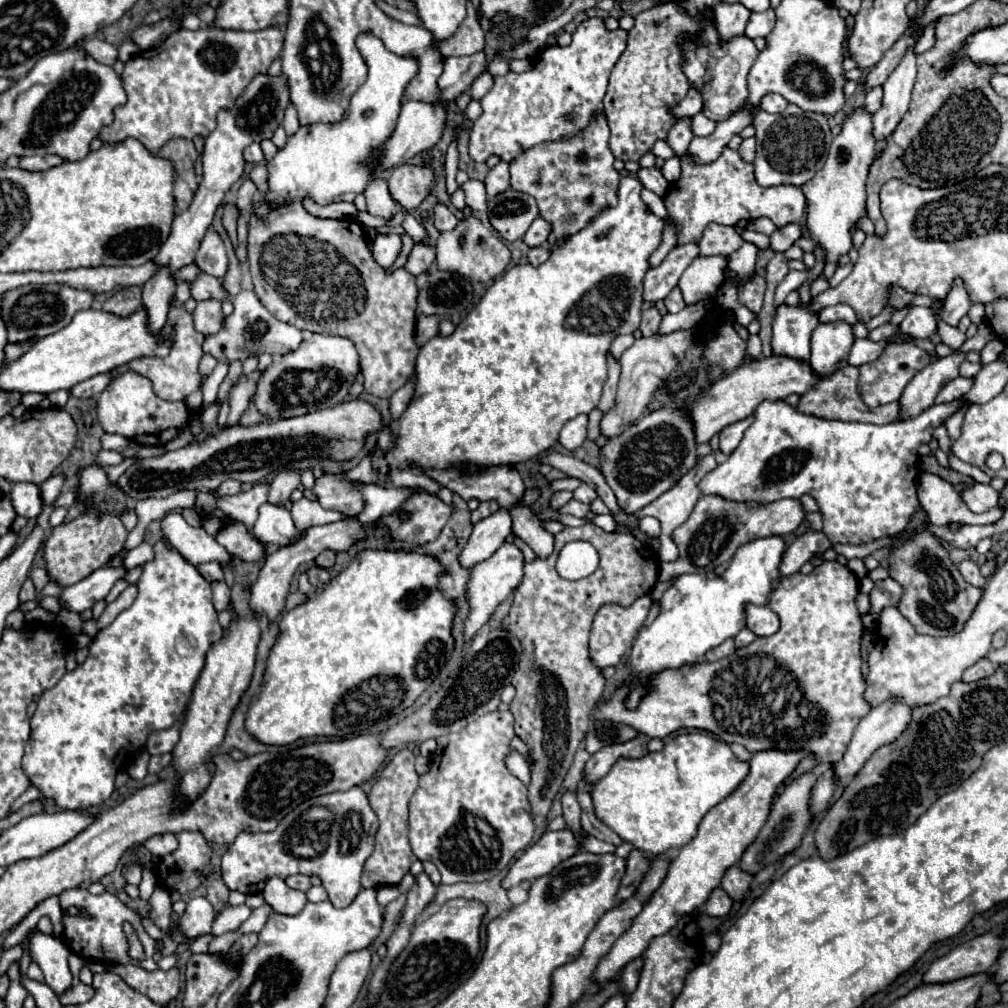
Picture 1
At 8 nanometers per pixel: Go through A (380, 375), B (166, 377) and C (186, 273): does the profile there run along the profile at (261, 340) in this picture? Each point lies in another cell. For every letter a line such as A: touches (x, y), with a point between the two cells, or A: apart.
A: touches (273, 314)
B: touches (202, 344)
C: apart

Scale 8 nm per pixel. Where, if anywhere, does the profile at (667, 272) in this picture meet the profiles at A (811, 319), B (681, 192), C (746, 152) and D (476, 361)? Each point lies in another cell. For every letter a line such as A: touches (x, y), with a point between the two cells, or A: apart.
A: apart
B: touches (688, 242)
C: apart
D: touches (642, 283)

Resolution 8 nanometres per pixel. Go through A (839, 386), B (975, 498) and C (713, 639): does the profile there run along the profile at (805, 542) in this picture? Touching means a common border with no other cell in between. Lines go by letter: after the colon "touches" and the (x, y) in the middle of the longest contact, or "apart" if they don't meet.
A: apart
B: apart
C: touches (779, 563)

